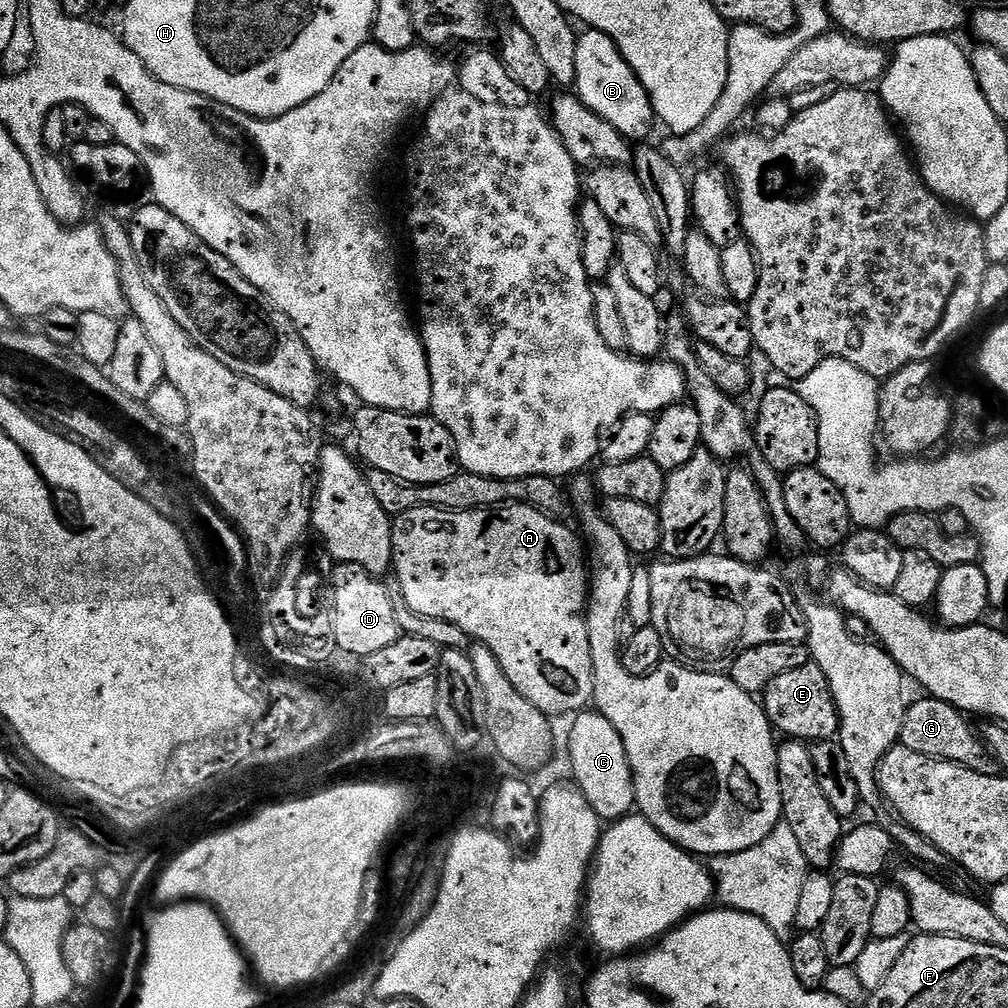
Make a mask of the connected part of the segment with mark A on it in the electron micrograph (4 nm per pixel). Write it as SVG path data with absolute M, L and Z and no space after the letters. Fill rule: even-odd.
M510 504L499 508L489 508L479 512L447 512L445 508L415 508L414 510L406 510L406 514L395 517L392 521L392 566L391 571L396 572L396 580L398 590L404 595L406 606L414 614L422 614L426 618L438 618L450 622L454 626L460 627L463 632L468 635L469 641L486 646L490 650L490 654L494 654L494 658L498 658L498 662L502 665L502 670L506 670L506 678L510 682L514 682L514 690L518 690L518 694L522 694L522 698L526 698L534 706L538 706L538 710L542 710L544 715L549 718L557 718L556 716L564 716L567 712L571 714L579 713L581 710L587 709L593 703L592 691L594 690L594 670L590 662L590 638L586 634L586 622L584 621L584 609L588 599L588 577L590 575L586 567L586 552L582 547L582 540L579 535L576 536L568 529L567 523L554 520L544 512L539 512L537 508L531 508L529 504Z

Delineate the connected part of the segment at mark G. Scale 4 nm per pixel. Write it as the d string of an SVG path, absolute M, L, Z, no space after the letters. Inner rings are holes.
M925 695L924 700L912 700L906 710L906 718L902 722L900 742L906 750L915 750L918 754L926 754L930 758L949 760L961 764L964 768L974 770L978 774L1001 775L1000 764L984 745L981 733L968 725L969 717L946 702Z

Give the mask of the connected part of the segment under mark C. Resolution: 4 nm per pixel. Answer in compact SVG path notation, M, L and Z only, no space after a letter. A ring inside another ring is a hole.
M584 710L575 717L568 732L568 764L572 767L575 787L590 802L594 814L604 822L615 822L633 811L636 791L632 771L626 758L626 746L604 715Z

